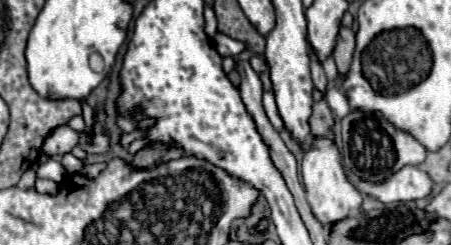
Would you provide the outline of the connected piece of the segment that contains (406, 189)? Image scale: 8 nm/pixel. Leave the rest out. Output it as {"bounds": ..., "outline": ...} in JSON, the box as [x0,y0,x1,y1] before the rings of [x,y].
{"bounds":[349,166,433,202],"outline":[[[405,166],[399,172],[395,172],[391,178],[387,178],[383,184],[369,184],[361,182],[357,176],[349,174],[349,180],[363,192],[371,194],[381,202],[409,202],[419,200],[431,194],[433,180],[427,172],[419,170],[417,166]]]}

